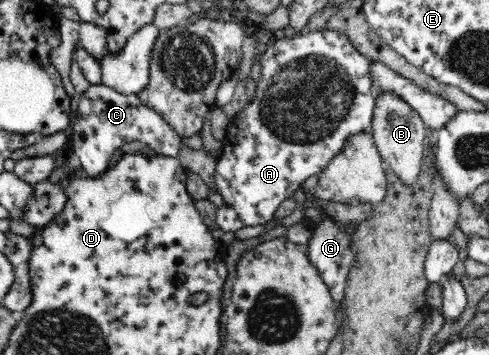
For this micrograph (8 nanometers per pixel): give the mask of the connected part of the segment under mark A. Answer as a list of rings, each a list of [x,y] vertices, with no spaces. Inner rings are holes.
[[[328,29],[309,32],[306,35],[301,33],[288,37],[277,35],[277,39],[268,45],[260,62],[262,76],[257,82],[254,98],[246,102],[244,109],[230,120],[226,135],[222,140],[221,154],[216,162],[215,188],[224,200],[224,206],[217,209],[216,224],[222,231],[236,232],[242,227],[256,227],[257,225],[267,224],[271,219],[274,219],[274,214],[280,204],[289,197],[293,197],[295,191],[301,188],[306,179],[324,172],[328,163],[332,161],[332,157],[336,157],[344,149],[344,143],[350,139],[350,135],[360,133],[360,131],[364,131],[366,127],[372,125],[377,96],[371,80],[371,61],[350,43],[346,35]]]

